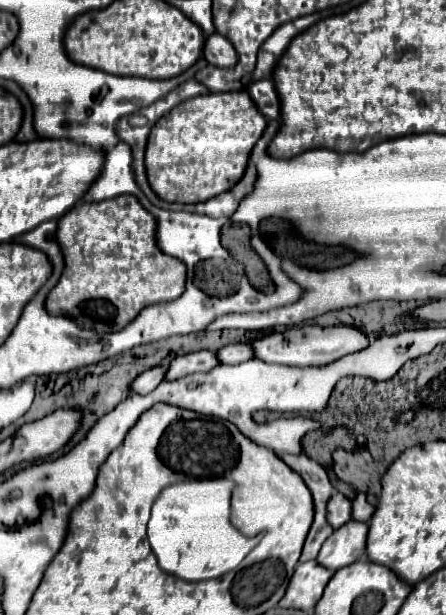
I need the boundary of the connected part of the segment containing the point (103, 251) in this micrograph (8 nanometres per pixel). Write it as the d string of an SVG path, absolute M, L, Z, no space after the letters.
M133 194L77 204L77 208L67 212L67 216L61 216L57 226L57 242L65 256L65 270L59 284L47 296L47 310L55 316L59 314L75 320L81 328L93 332L119 332L149 304L171 302L185 290L187 266L159 250L157 220Z

